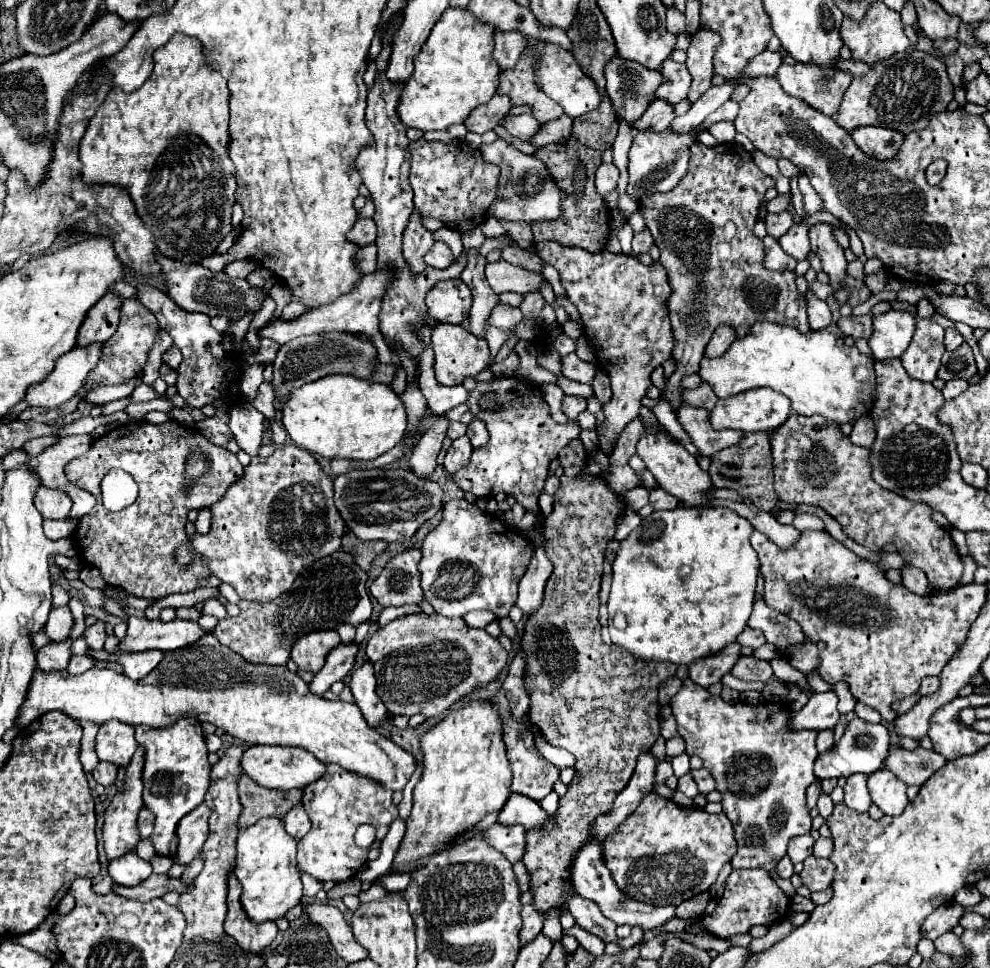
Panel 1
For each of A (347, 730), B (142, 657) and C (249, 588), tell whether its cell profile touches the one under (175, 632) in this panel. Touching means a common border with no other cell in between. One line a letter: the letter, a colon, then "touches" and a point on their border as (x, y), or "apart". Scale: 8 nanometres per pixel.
A: touches (186, 644)
B: touches (140, 650)
C: apart

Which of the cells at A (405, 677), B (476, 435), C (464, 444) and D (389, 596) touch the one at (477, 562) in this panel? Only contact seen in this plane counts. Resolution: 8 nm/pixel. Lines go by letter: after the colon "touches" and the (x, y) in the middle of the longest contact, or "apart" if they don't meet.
A: touches (448, 616)
B: apart
C: apart
D: touches (418, 574)

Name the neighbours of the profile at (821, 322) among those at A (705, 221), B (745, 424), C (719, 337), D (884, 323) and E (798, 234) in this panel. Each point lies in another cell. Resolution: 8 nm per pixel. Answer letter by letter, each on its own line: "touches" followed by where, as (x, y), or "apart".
A: touches (806, 312)
B: apart
C: apart
D: apart
E: apart

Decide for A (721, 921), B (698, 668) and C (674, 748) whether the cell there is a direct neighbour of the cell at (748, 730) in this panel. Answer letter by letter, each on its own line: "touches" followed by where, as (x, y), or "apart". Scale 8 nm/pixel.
A: touches (753, 868)
B: touches (697, 683)
C: touches (683, 740)

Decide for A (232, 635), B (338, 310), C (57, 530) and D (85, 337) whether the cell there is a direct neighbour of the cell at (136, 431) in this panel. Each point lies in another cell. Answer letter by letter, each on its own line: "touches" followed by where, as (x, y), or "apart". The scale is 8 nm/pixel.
A: apart
B: apart
C: touches (74, 528)
D: apart

